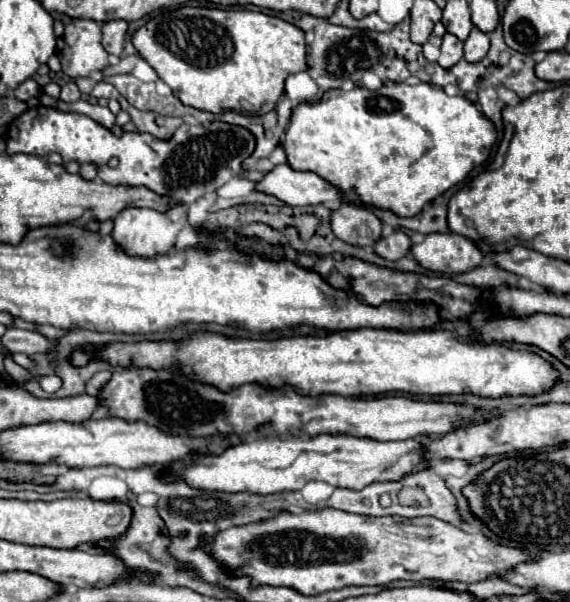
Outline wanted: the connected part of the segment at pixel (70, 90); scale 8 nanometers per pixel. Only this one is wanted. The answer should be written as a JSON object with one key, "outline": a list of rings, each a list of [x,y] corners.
{"outline":[[[67,82],[67,84],[61,88],[61,98],[63,98],[65,102],[75,102],[75,100],[79,100],[79,98],[81,98],[81,92],[79,92],[77,84],[75,84],[75,82]]]}

